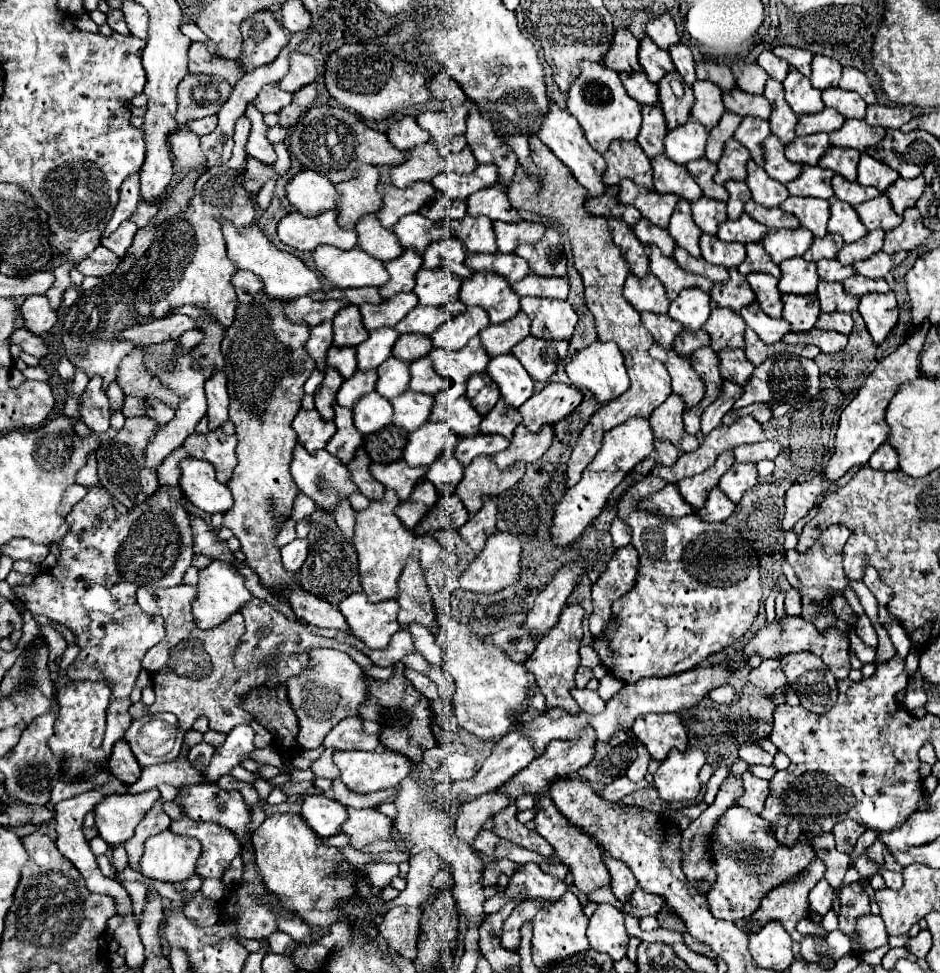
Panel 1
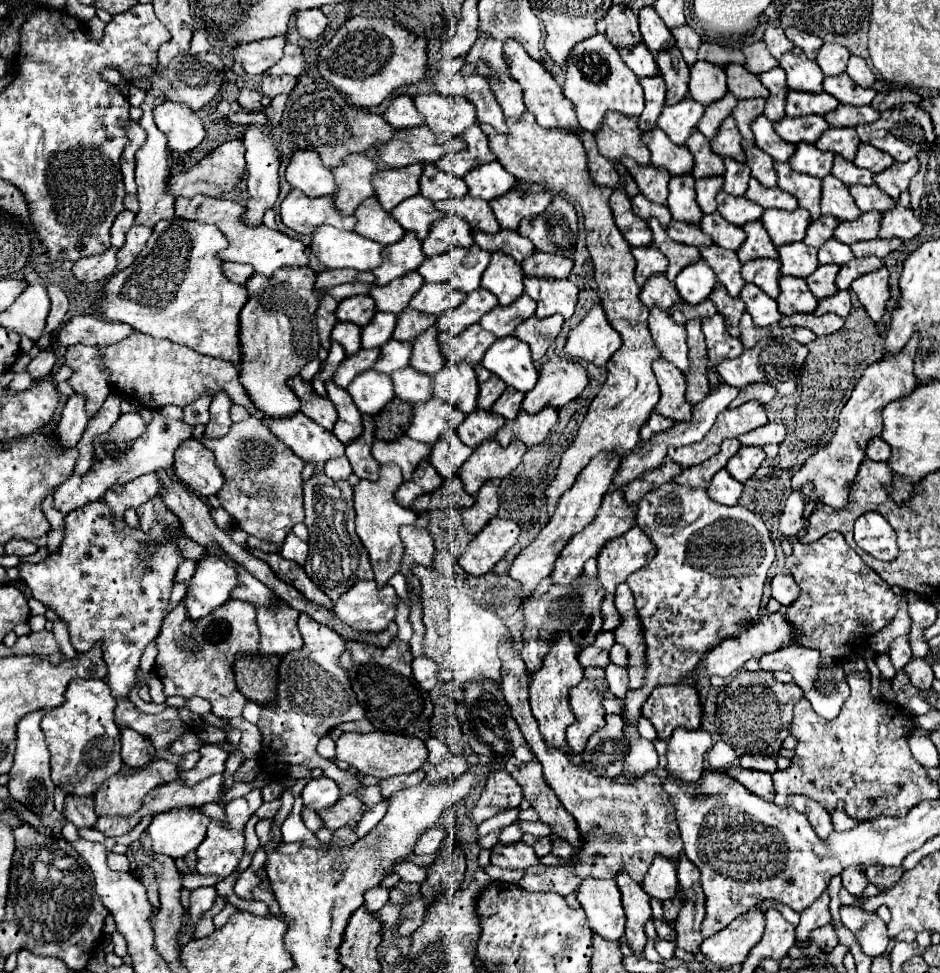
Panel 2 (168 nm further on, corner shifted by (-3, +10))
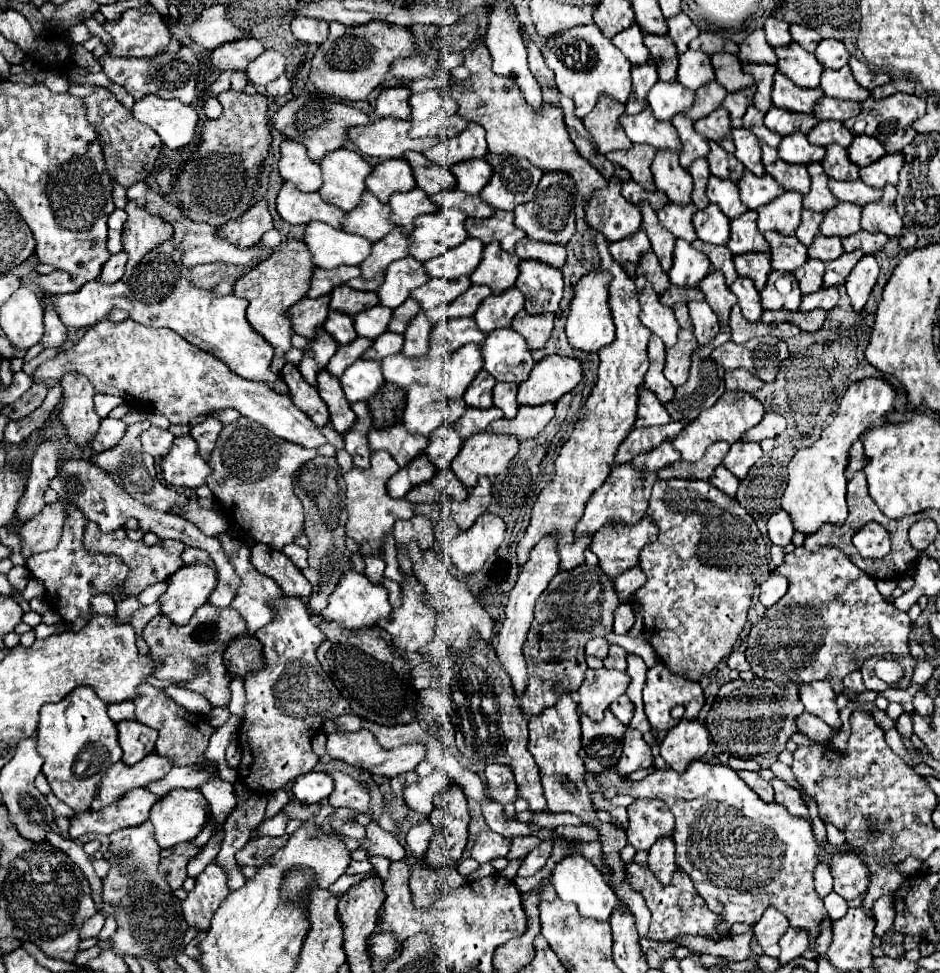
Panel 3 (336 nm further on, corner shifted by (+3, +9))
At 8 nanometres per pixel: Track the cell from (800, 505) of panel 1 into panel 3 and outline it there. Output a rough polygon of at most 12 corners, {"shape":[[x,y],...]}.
{"shape":[[782,511],[766,521],[772,545],[786,547],[794,527]]}

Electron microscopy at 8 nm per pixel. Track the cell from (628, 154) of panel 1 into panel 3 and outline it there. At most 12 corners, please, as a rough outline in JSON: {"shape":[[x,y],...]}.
{"shape":[[600,95],[584,127],[598,153],[630,149],[624,105]]}

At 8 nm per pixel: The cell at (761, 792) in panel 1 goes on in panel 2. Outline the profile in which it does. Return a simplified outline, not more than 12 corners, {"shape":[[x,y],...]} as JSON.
{"shape":[[742,766],[726,768],[724,774],[738,780],[766,802],[774,800],[774,784],[768,772]]}

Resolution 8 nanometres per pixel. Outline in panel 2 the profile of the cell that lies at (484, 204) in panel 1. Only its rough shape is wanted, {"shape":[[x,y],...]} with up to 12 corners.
{"shape":[[500,162],[464,176],[468,194],[486,202],[508,194],[516,178]]}

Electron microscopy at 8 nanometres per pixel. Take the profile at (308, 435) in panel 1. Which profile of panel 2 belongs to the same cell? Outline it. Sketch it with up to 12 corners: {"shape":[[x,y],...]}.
{"shape":[[300,376],[292,378],[300,412],[332,430],[338,412],[328,398],[316,396]]}

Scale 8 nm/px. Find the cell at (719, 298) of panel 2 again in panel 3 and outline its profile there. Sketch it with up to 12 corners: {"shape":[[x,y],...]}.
{"shape":[[710,271],[698,285],[718,315],[720,333],[712,345],[730,339],[728,317],[736,295],[720,271]]}

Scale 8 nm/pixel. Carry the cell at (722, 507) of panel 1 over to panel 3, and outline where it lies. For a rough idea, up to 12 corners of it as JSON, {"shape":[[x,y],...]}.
{"shape":[[718,465],[710,483],[734,497],[740,479]]}

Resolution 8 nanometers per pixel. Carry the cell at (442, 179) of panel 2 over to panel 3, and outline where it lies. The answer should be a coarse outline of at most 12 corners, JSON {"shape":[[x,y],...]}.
{"shape":[[408,151],[416,187],[434,195],[456,187],[452,171]]}

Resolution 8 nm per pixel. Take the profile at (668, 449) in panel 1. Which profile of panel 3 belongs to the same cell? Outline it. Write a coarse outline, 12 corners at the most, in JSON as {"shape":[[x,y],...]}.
{"shape":[[646,387],[638,389],[634,427],[666,425],[670,415]]}

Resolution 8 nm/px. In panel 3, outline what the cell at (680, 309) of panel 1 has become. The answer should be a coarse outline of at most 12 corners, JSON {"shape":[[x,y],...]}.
{"shape":[[676,239],[670,281],[696,287],[710,259],[688,241]]}

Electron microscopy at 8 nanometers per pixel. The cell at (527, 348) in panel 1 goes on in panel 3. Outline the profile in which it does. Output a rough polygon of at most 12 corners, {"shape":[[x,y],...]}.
{"shape":[[520,311],[512,329],[530,349],[544,347],[554,327],[552,313]]}

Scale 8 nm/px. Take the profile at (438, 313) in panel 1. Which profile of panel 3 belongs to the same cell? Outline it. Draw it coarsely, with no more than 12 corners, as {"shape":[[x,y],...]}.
{"shape":[[434,277],[414,289],[424,311],[454,301],[472,283]]}

